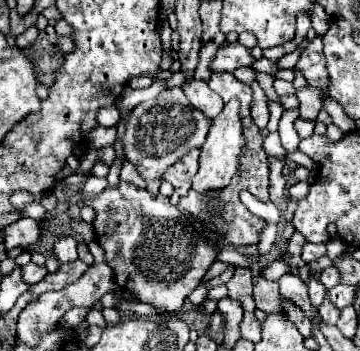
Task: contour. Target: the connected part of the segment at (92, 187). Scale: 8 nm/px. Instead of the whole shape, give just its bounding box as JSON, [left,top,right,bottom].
[82,176,108,198]

